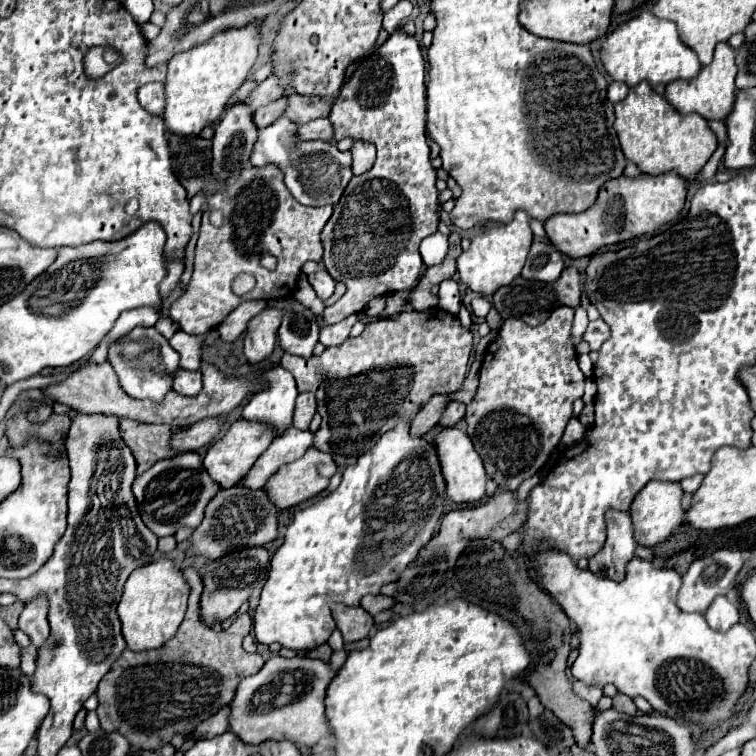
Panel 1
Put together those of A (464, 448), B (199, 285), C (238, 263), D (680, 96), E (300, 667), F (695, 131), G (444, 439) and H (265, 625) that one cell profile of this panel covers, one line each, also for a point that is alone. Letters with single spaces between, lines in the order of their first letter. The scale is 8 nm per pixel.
A G
B C
D
E
F
H

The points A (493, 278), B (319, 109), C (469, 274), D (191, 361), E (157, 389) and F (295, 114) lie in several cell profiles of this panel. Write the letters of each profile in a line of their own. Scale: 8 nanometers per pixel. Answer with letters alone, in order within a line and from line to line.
A C
B F
D
E

